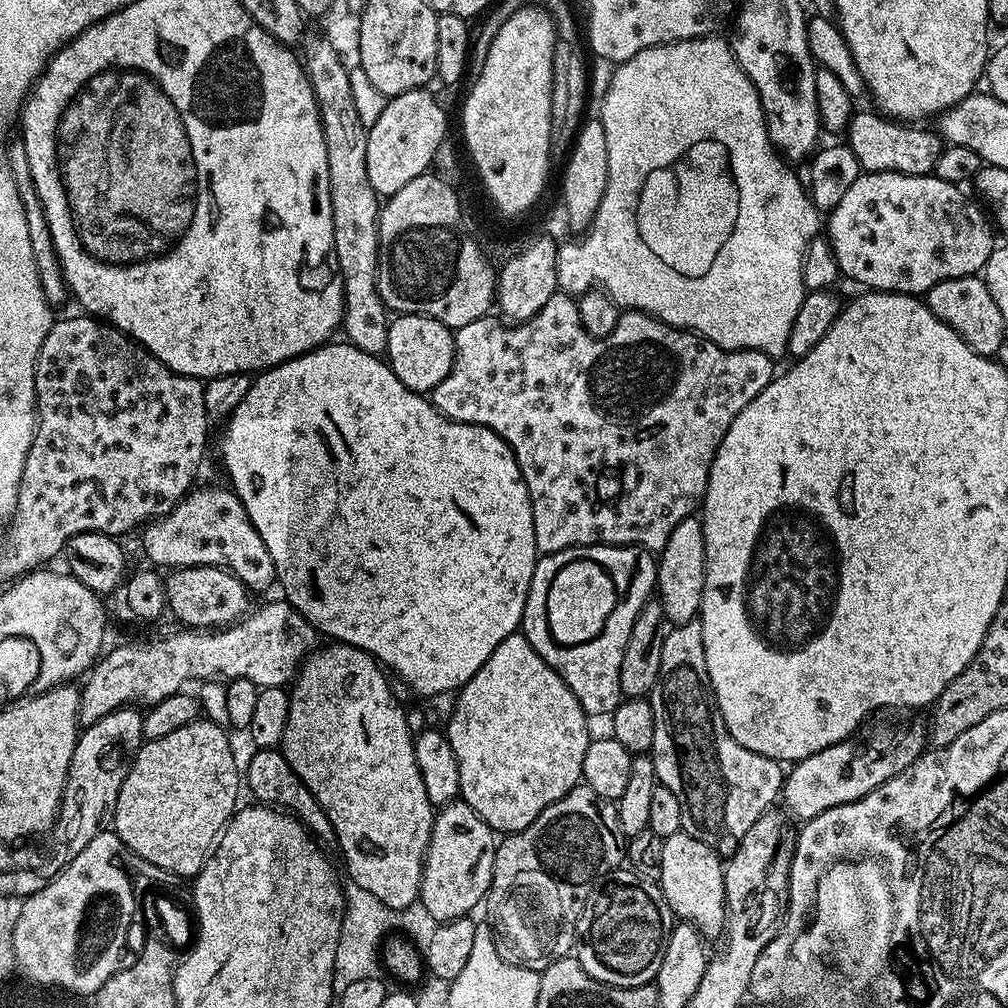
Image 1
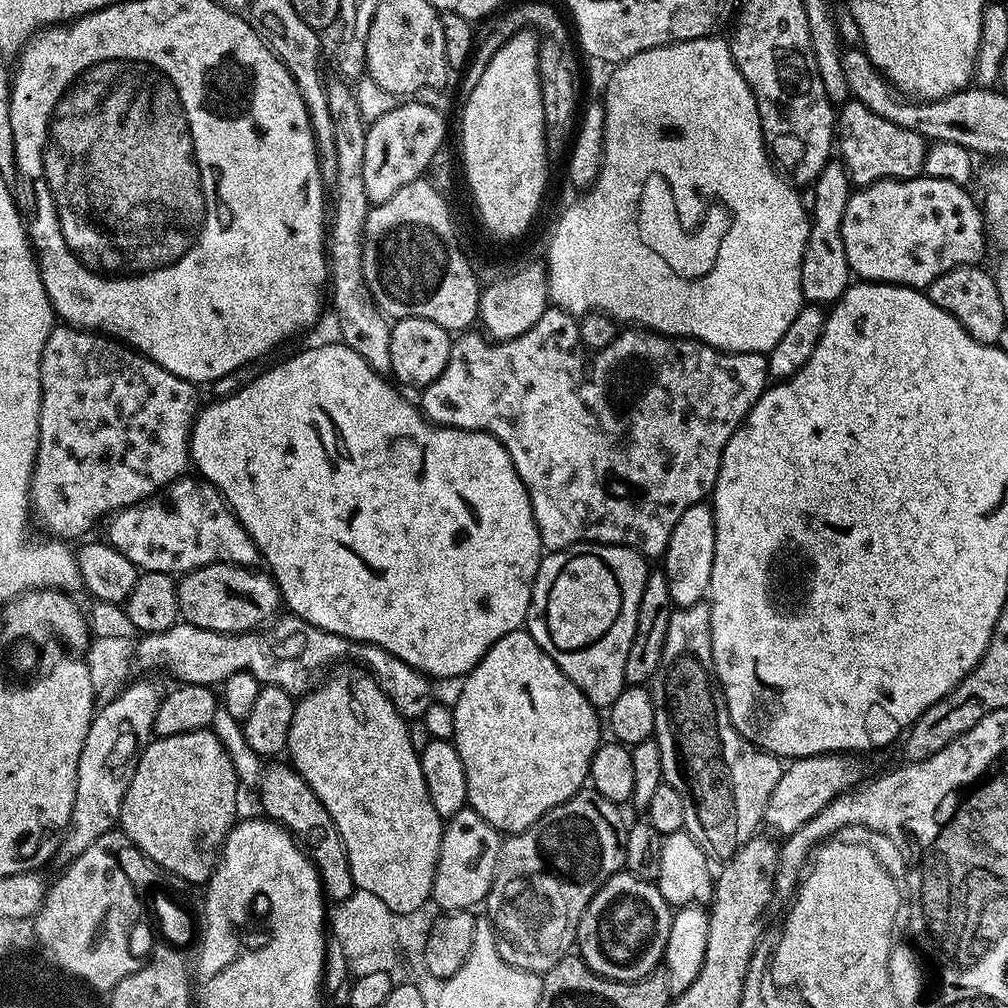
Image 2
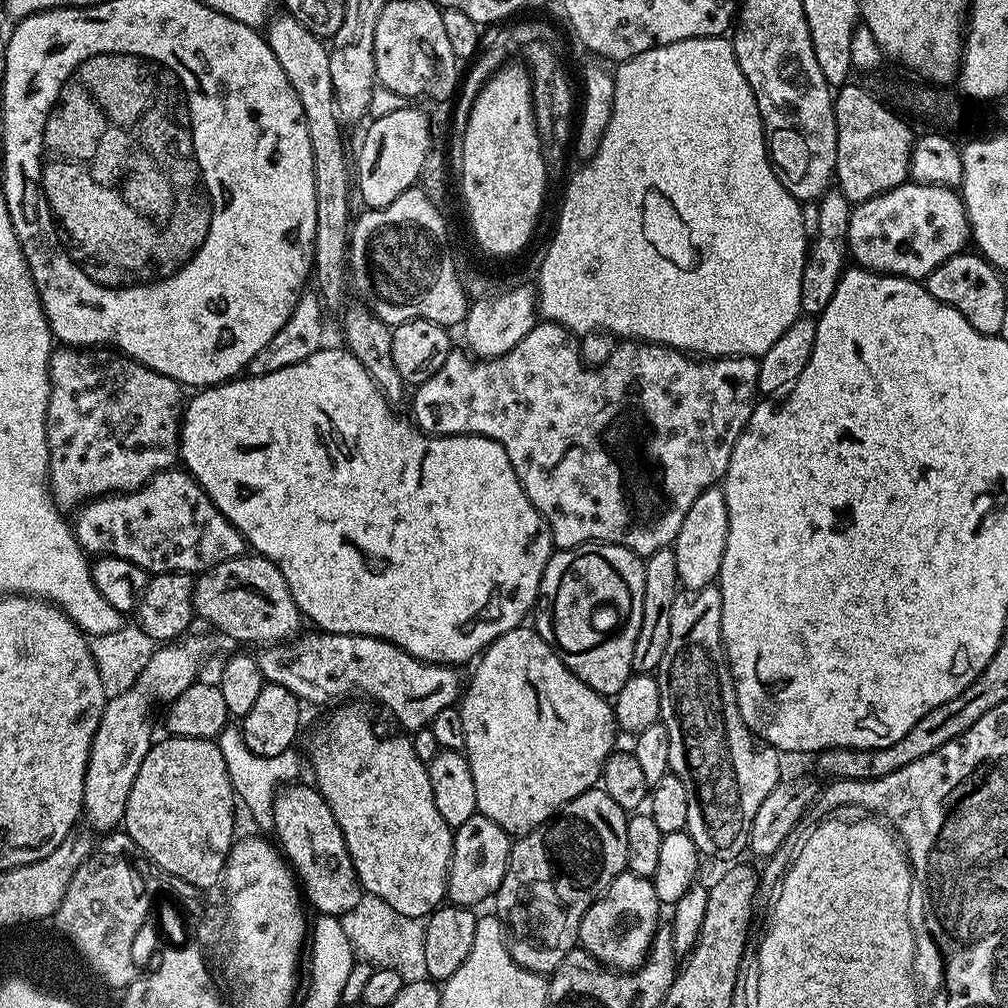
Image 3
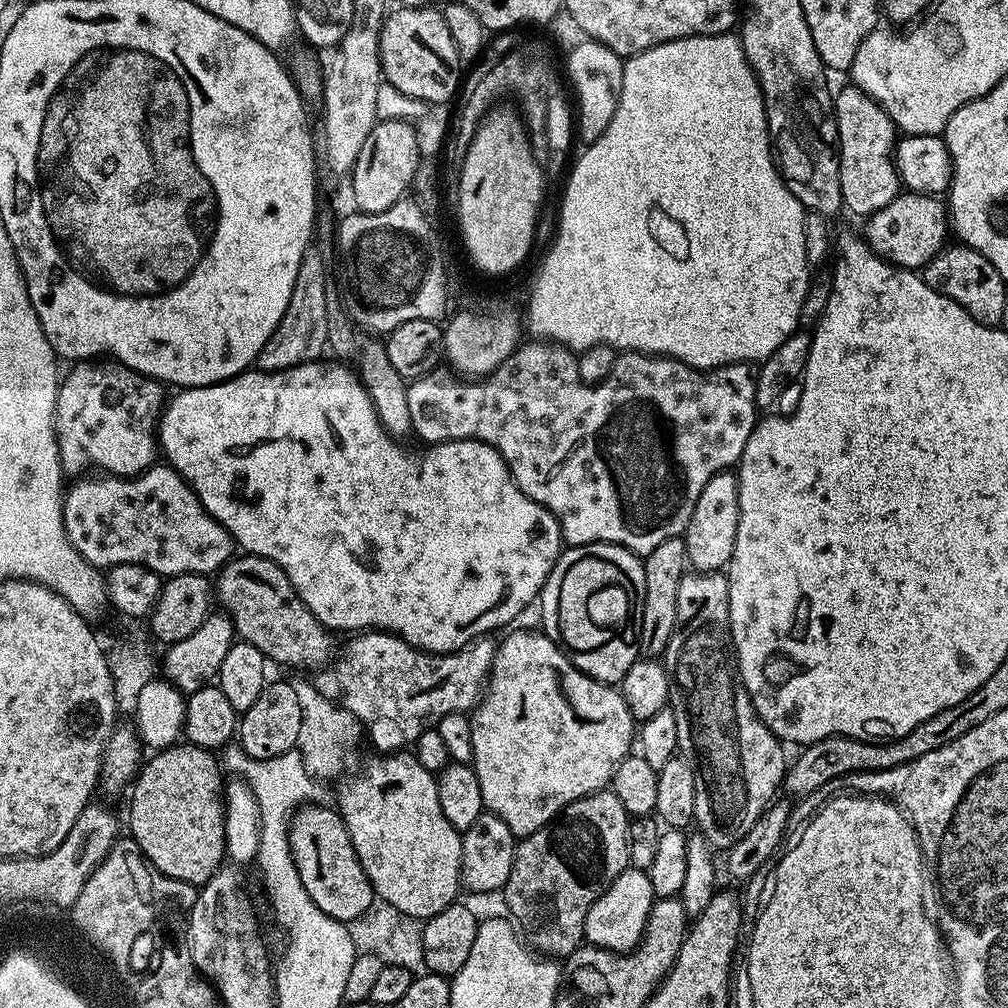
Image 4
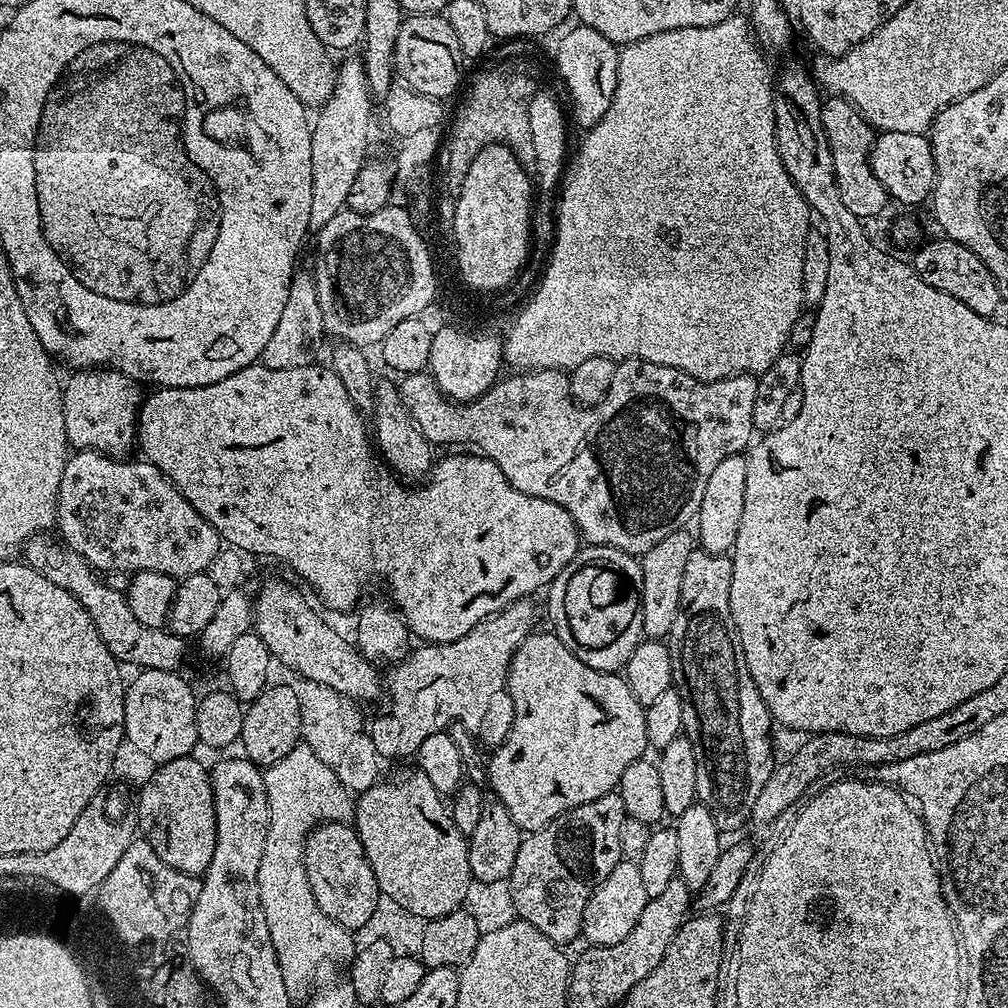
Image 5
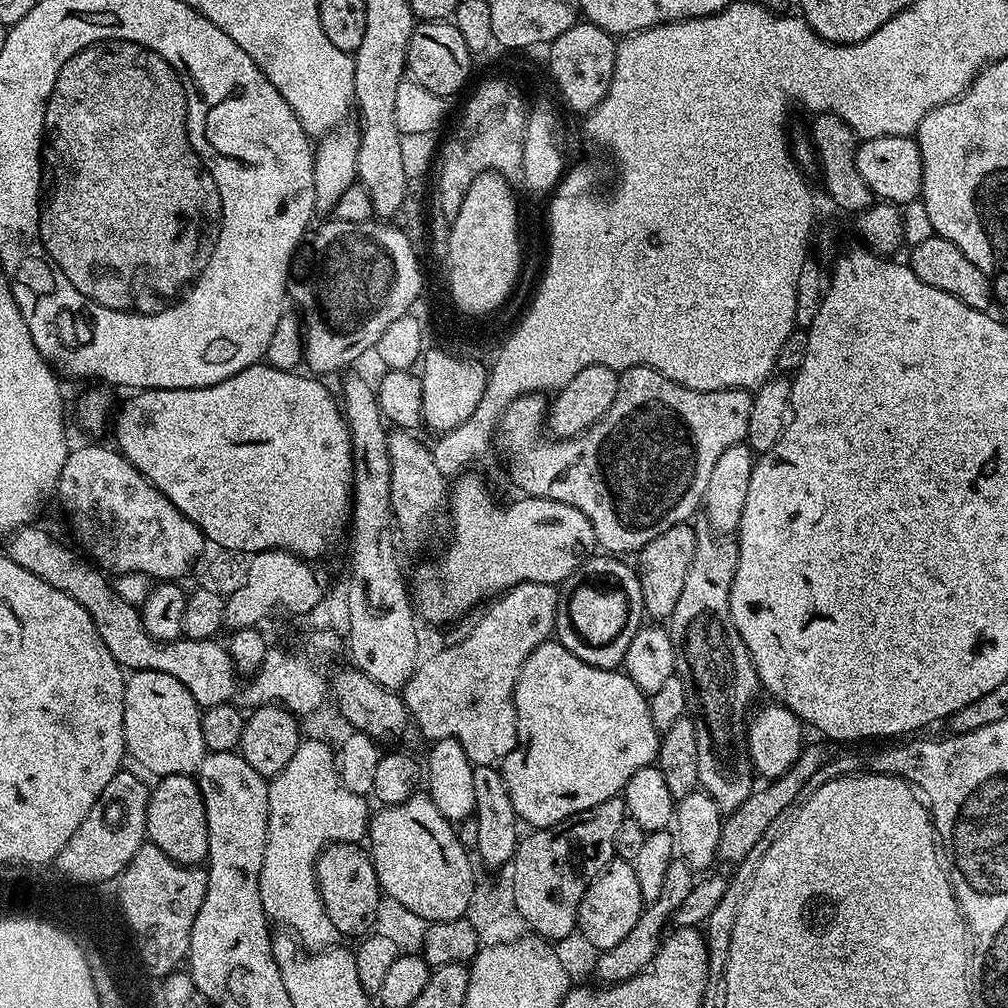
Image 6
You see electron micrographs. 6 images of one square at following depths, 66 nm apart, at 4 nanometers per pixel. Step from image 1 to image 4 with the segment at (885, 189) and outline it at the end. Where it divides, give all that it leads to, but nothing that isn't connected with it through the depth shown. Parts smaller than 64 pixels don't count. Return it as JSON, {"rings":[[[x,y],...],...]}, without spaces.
{"rings":[[[901,191],[892,202],[867,217],[868,224],[862,235],[869,248],[877,256],[897,264],[899,268],[923,269],[930,258],[934,258],[946,246],[944,240],[950,236],[948,210],[943,199],[923,196],[920,192]]]}

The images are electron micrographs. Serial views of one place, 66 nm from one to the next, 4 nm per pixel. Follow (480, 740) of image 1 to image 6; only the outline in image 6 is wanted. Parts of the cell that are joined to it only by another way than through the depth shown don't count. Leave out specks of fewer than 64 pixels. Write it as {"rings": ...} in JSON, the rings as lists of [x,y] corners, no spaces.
{"rings":[[[549,638],[543,644],[539,644],[530,654],[530,658],[526,658],[526,662],[518,676],[512,701],[516,703],[517,742],[516,748],[510,750],[510,754],[506,754],[506,758],[502,762],[502,771],[506,782],[506,790],[510,794],[510,802],[514,802],[517,817],[523,823],[525,820],[526,823],[532,824],[528,826],[533,829],[549,828],[566,818],[577,816],[579,812],[590,810],[602,802],[617,799],[623,793],[626,782],[630,782],[630,778],[634,778],[634,774],[638,770],[657,763],[660,755],[661,733],[656,731],[654,718],[650,718],[649,697],[646,693],[630,677],[624,675],[623,671],[590,666],[586,662],[582,662],[582,658],[578,658],[573,652],[566,650],[566,646],[562,646],[559,640],[555,638]]]}

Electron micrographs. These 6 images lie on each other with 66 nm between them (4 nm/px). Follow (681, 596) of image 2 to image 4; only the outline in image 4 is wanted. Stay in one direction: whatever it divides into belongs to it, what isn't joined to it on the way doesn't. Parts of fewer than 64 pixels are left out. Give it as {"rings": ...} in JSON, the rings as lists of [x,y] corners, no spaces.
{"rings":[[[725,470],[714,474],[698,502],[694,502],[694,514],[690,514],[688,525],[684,527],[682,539],[687,563],[697,572],[718,572],[727,565],[732,556],[734,538],[738,528],[738,486],[735,471]]]}

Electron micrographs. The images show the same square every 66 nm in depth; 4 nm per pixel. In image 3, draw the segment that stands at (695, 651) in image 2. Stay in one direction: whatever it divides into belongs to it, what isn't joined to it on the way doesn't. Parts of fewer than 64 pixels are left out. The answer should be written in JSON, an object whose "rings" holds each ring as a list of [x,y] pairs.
{"rings":[[[719,587],[697,588],[685,596],[688,596],[685,600],[684,597],[677,598],[674,610],[670,610],[670,642],[666,642],[666,654],[662,654],[662,662],[654,673],[660,691],[659,723],[666,726],[670,746],[668,771],[682,778],[682,786],[686,786],[686,831],[696,843],[697,853],[704,855],[705,852],[716,860],[735,861],[735,856],[747,849],[750,826],[754,814],[758,814],[758,806],[762,806],[766,794],[781,783],[782,756],[775,748],[759,740],[740,717],[736,687],[732,685],[732,672],[724,655]]]}

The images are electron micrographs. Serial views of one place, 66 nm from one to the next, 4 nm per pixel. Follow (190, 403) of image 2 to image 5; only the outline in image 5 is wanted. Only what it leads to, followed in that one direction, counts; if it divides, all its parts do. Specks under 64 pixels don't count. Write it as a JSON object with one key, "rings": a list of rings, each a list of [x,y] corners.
{"rings":[[[97,366],[76,370],[71,373],[68,384],[63,385],[64,425],[68,435],[68,443],[73,449],[102,452],[113,458],[124,458],[137,443],[136,430],[138,427],[138,413],[142,403],[142,388],[137,381],[126,374],[117,372],[114,368]]]}

